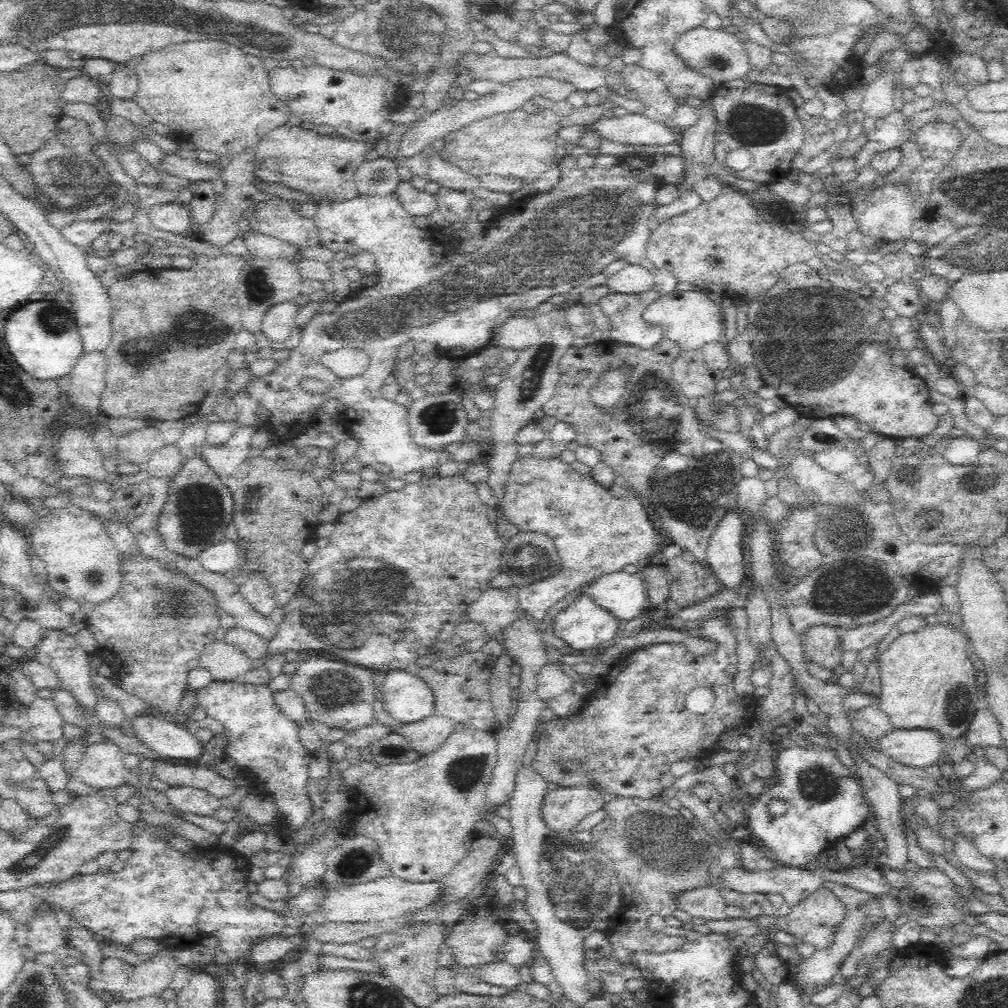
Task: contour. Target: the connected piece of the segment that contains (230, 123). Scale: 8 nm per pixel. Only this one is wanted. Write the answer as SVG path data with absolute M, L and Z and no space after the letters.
M216 38L169 44L145 54L133 67L139 82L134 100L153 121L169 126L176 134L191 136L198 149L232 158L235 152L246 147L256 148L257 142L270 129L288 123L291 115L289 108L272 95L261 59L245 53L235 44Z

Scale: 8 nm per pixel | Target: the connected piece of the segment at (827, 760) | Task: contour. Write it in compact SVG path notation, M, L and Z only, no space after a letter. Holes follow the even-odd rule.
M793 744L777 746L776 765L774 765L772 778L764 786L762 794L754 798L745 811L748 819L747 833L751 834L751 840L763 844L770 858L777 864L788 867L803 868L812 864L814 856L834 846L837 841L845 838L850 832L861 825L865 825L872 818L871 807L864 798L863 789L854 774L840 762L835 750L826 746L795 746ZM772 796L782 796L788 806L784 816L772 817L766 811L768 799Z

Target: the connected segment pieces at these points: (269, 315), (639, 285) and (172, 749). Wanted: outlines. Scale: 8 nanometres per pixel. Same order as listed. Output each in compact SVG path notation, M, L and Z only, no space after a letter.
M286 300L268 308L261 320L261 331L274 343L285 344L295 328L294 319L300 308L299 302Z
M630 264L630 266L625 265L624 270L618 270L616 274L608 274L604 284L610 292L640 294L640 292L648 292L654 286L654 280L646 268Z
M138 716L138 718L130 719L130 725L136 738L160 757L176 760L196 760L204 754L204 744L196 738L195 731L190 730L188 732L186 727L180 725L180 723L173 723L156 716Z

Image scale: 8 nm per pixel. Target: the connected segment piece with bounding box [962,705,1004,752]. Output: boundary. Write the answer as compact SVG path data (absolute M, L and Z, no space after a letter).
M986 705L978 708L962 736L965 737L966 743L975 748L977 752L984 747L1002 747L1004 744L997 720Z

